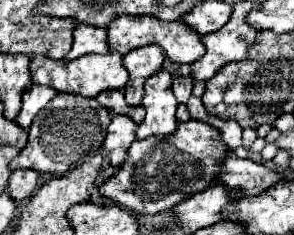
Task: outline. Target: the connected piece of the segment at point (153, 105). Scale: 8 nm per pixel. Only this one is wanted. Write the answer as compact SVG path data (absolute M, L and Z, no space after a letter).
M163 69L145 81L145 93L141 105L147 115L145 121L137 127L137 137L147 139L151 135L171 135L177 129L177 99L171 89L173 77Z

